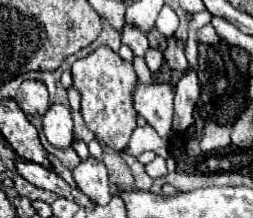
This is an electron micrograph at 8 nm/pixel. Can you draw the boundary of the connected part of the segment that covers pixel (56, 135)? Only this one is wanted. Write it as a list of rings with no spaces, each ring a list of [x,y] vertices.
[[[51,105],[43,115],[43,133],[57,149],[67,149],[73,141],[73,119],[65,105]]]

